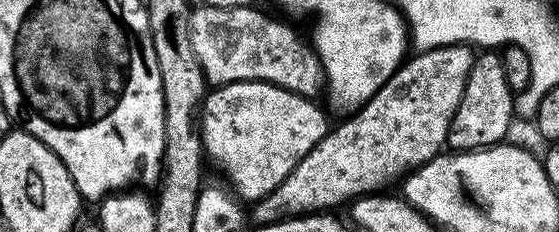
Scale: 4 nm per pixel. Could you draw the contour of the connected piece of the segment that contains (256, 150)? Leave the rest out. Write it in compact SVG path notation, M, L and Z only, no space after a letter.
M273 82L219 85L207 93L200 114L205 157L226 173L239 199L253 204L274 191L325 136L328 123L318 104Z

